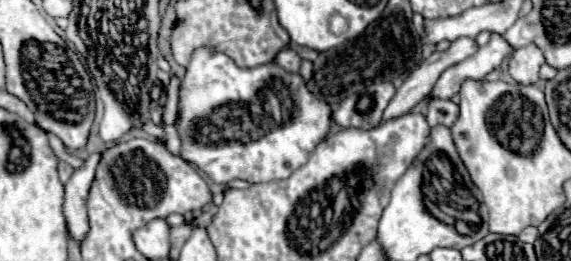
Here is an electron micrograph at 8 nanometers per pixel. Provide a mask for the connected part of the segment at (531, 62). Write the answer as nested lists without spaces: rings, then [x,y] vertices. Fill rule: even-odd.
[[[530,43],[512,53],[510,75],[516,83],[522,83],[522,85],[538,83],[538,69],[542,67],[542,63],[544,63],[542,51],[534,43]]]

